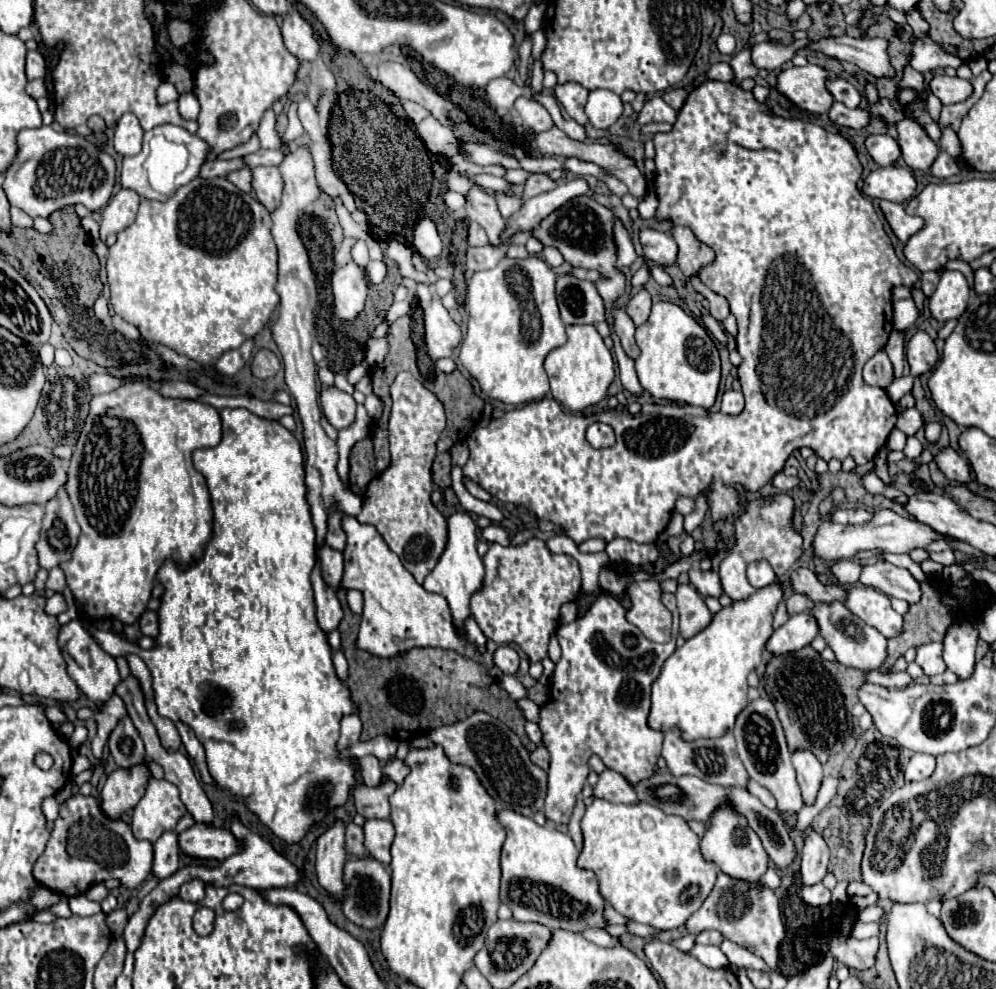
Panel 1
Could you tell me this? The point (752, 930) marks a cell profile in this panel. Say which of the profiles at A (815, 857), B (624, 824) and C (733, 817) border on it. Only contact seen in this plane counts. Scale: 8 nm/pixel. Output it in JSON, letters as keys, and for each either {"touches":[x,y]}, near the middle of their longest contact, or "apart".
{"A":"apart","B":{"touches":[703,901]},"C":{"touches":[738,878]}}

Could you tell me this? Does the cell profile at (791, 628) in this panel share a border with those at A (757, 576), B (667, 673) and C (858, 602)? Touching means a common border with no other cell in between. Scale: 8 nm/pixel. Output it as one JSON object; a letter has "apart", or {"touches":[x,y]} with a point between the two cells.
{"A":"apart","B":{"touches":[768,638]},"C":"apart"}

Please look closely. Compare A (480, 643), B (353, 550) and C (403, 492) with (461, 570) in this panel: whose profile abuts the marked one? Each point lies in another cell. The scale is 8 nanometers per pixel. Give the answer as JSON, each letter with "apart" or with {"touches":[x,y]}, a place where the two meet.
{"A":{"touches":[464,622]},"B":{"touches":[447,605]},"C":{"touches":[443,550]}}

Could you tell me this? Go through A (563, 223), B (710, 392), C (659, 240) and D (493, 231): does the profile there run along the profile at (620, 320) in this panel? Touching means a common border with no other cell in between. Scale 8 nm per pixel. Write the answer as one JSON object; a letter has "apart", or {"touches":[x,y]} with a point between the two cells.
{"A":{"touches":[611,314]},"B":{"touches":[636,343]},"C":"apart","D":"apart"}

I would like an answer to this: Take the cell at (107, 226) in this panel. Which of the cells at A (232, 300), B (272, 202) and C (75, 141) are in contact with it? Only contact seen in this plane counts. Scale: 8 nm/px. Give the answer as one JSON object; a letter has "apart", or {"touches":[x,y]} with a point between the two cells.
{"A":{"touches":[132,220]},"B":"apart","C":{"touches":[107,201]}}

